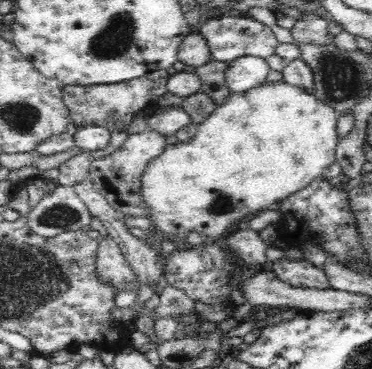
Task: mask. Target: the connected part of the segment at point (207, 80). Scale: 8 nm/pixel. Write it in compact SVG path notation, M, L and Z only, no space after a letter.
M210 61L197 67L195 73L202 83L200 91L211 96L219 106L232 94L227 87L225 74L229 68L229 63Z

